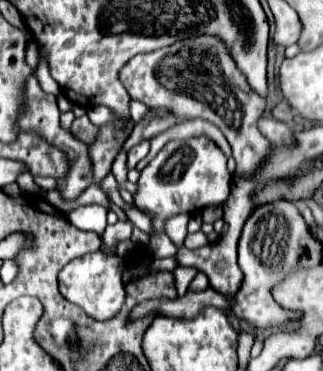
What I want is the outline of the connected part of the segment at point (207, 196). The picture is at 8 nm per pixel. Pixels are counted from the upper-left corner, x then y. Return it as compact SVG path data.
M192 137L186 141L170 141L162 151L142 169L138 179L138 193L134 203L154 215L154 235L150 237L150 255L152 257L170 257L180 249L170 241L168 235L162 235L162 221L176 213L201 213L208 206L226 203L232 187L232 175L226 167L224 153L208 137Z

